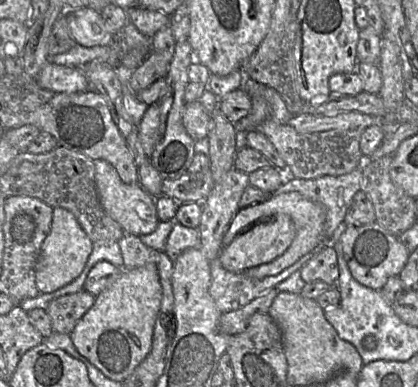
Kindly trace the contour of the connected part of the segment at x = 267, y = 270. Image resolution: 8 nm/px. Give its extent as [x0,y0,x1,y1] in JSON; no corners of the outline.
[223,192,326,279]

